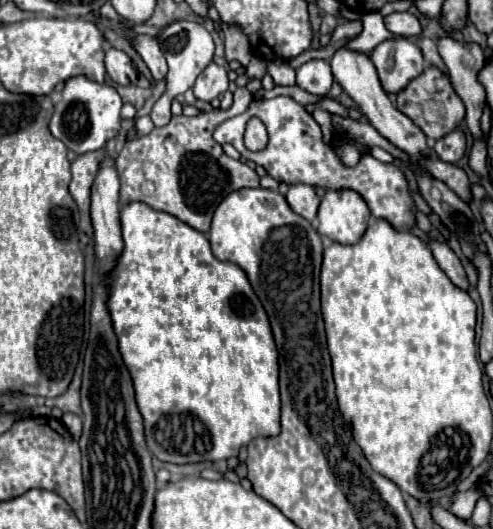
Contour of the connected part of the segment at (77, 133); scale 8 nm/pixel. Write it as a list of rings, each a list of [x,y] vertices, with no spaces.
[[[83,74],[71,76],[65,82],[61,102],[55,104],[55,112],[53,112],[53,118],[49,122],[49,130],[69,150],[73,150],[77,154],[93,152],[93,150],[103,148],[111,138],[115,138],[119,134],[121,108],[123,108],[121,96],[117,94],[117,90],[113,86],[109,86],[105,82],[101,84],[101,82],[89,80]]]

